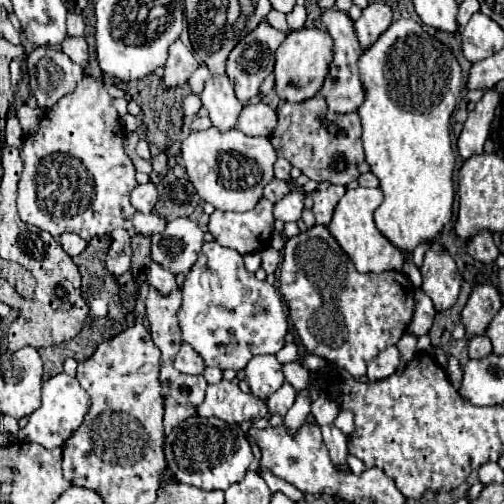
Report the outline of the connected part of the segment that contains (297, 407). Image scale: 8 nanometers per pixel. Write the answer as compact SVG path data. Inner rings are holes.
M302 390L294 402L294 406L288 410L288 414L284 416L284 426L288 432L298 432L298 428L302 428L302 424L306 424L306 418L310 414L310 398L308 398L308 390Z

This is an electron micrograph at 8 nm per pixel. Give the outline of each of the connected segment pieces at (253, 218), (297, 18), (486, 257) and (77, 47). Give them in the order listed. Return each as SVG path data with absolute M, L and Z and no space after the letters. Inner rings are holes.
M262 198L248 212L214 210L210 214L208 228L218 244L232 248L244 256L250 252L260 252L270 246L272 224L272 204L270 200Z
M294 6L294 10L286 14L286 20L288 20L288 26L292 30L300 30L306 22L306 8L304 6Z
M486 230L476 234L474 238L470 238L470 242L466 244L466 250L474 260L478 260L482 264L492 264L496 260L496 256L500 254L500 250L496 248L496 244L492 240L492 234Z
M66 38L62 42L62 52L68 54L70 60L80 66L86 66L88 62L88 46L84 38Z

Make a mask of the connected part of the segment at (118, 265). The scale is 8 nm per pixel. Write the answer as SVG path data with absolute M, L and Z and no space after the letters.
M114 240L110 250L108 250L108 256L106 256L106 268L114 274L114 276L120 276L124 272L130 270L130 258L132 258L132 248L130 248L130 242L118 242Z

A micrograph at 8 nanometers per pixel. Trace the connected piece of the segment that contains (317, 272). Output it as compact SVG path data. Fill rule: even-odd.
M316 224L306 232L300 232L298 236L286 240L278 282L280 294L288 306L290 322L306 350L344 368L354 378L366 374L366 366L370 364L370 360L374 360L380 350L386 350L388 342L390 346L394 346L400 340L400 336L408 330L414 314L414 286L404 272L358 272L350 256L340 248L336 238L322 224Z

